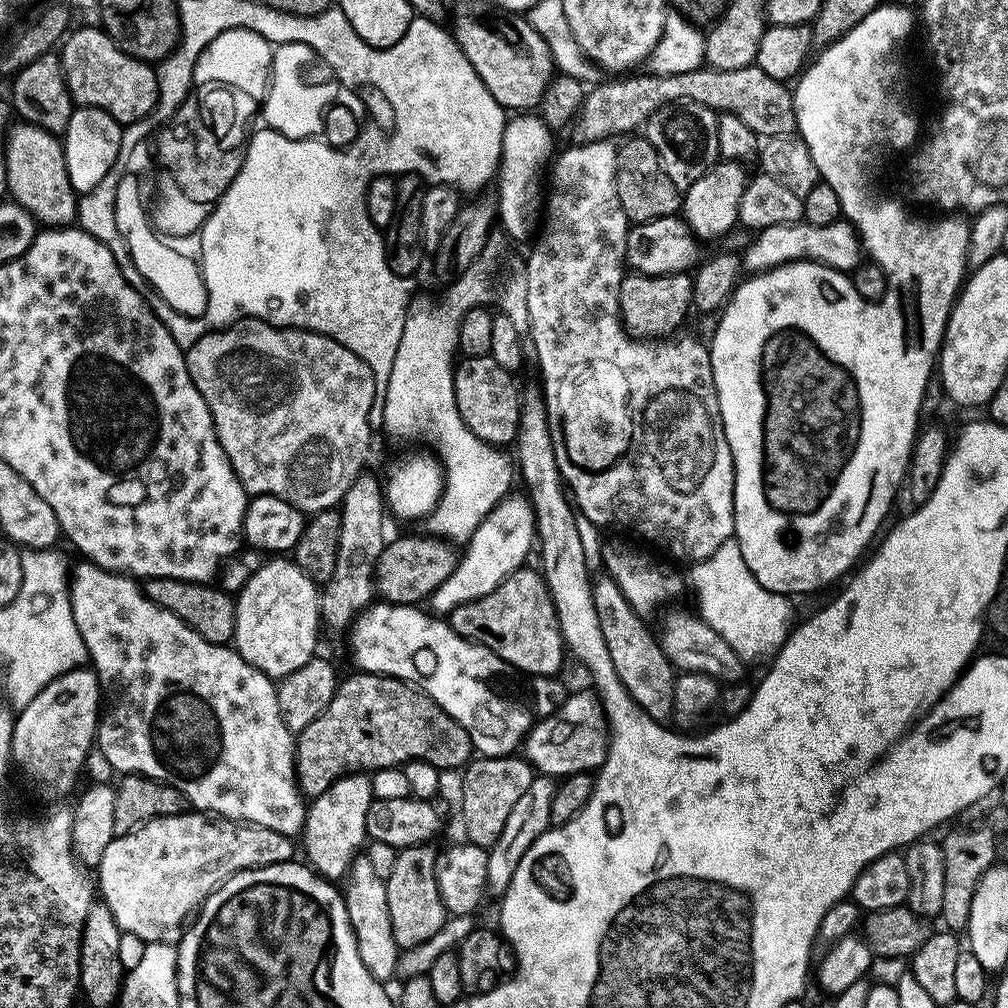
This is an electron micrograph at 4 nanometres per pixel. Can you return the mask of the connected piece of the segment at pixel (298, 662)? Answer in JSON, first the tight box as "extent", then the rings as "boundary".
{"extent":[231,558,321,678],"boundary":[[[268,558],[235,597],[236,621],[231,643],[250,666],[273,678],[294,674],[317,655],[316,631],[321,631],[321,589],[291,558]]]}

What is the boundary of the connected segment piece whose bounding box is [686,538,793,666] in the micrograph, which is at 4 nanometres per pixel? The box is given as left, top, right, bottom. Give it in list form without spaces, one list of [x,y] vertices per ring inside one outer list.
[[[735,538],[722,542],[714,554],[705,560],[697,560],[686,572],[686,584],[696,595],[695,611],[738,654],[746,666],[767,665],[788,639],[792,620],[792,604],[782,592],[771,592],[754,578],[746,558],[742,558],[740,544]]]

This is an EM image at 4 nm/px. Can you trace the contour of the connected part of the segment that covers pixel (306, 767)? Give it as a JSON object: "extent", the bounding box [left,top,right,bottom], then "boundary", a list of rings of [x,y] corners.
{"extent":[295,671,474,798],"boundary":[[[353,671],[353,676],[348,676],[339,681],[336,685],[336,693],[332,701],[326,706],[326,710],[322,710],[322,714],[318,714],[318,718],[314,718],[314,722],[310,722],[310,726],[306,726],[306,730],[302,730],[295,737],[296,742],[296,785],[300,787],[300,794],[305,798],[320,796],[324,791],[339,780],[340,777],[349,774],[360,774],[365,770],[375,770],[377,768],[394,768],[403,766],[411,762],[411,760],[421,760],[422,762],[430,762],[430,766],[447,770],[447,768],[463,769],[465,765],[473,759],[474,749],[470,738],[466,734],[466,730],[462,726],[458,726],[458,722],[454,722],[454,718],[450,718],[450,714],[446,714],[446,710],[442,710],[427,696],[426,693],[420,691],[419,688],[405,684],[402,680],[396,680],[392,676],[379,676],[376,672]]]}

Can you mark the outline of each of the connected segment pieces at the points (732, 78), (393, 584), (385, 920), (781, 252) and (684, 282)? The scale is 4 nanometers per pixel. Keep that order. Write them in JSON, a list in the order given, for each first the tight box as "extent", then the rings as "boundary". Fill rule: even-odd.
[{"extent":[566,66,796,145],"boundary":[[[703,66],[686,70],[686,74],[632,75],[636,74],[605,79],[585,91],[584,101],[566,129],[569,145],[612,140],[616,136],[635,133],[647,124],[654,110],[667,104],[679,104],[681,100],[698,102],[717,113],[734,114],[734,118],[742,118],[742,122],[746,122],[746,126],[750,126],[750,130],[754,130],[760,138],[790,136],[796,132],[796,115],[789,85],[783,80],[770,78],[770,74],[758,67],[718,70]]]},{"extent":[374,535,458,605],"boundary":[[[423,535],[400,536],[397,540],[389,539],[385,543],[382,554],[376,563],[376,574],[374,577],[374,592],[381,601],[389,604],[419,605],[421,602],[427,601],[431,597],[432,592],[438,590],[438,586],[442,586],[442,582],[446,582],[446,578],[450,578],[450,574],[454,574],[458,559],[457,549],[452,549],[455,547],[439,536]]]},{"extent":[342,854,400,982],"boundary":[[[367,854],[357,855],[348,869],[346,883],[342,888],[346,914],[358,942],[358,956],[362,964],[376,980],[381,982],[393,979],[396,973],[400,949],[394,942],[394,930],[390,926],[390,908],[386,902],[386,882],[378,878],[378,873],[370,866]]]},{"extent":[742,218,862,274],"boundary":[[[843,218],[830,222],[830,226],[814,226],[807,222],[770,226],[759,229],[753,236],[756,237],[750,240],[742,252],[743,267],[752,274],[766,272],[769,268],[777,268],[779,264],[789,264],[795,260],[813,260],[816,264],[839,268],[848,274],[862,260],[862,241],[856,229]]]},{"extent":[618,272,692,340],"boundary":[[[671,272],[661,276],[625,275],[618,294],[620,319],[630,336],[638,340],[658,340],[679,333],[692,307],[692,276]]]}]

